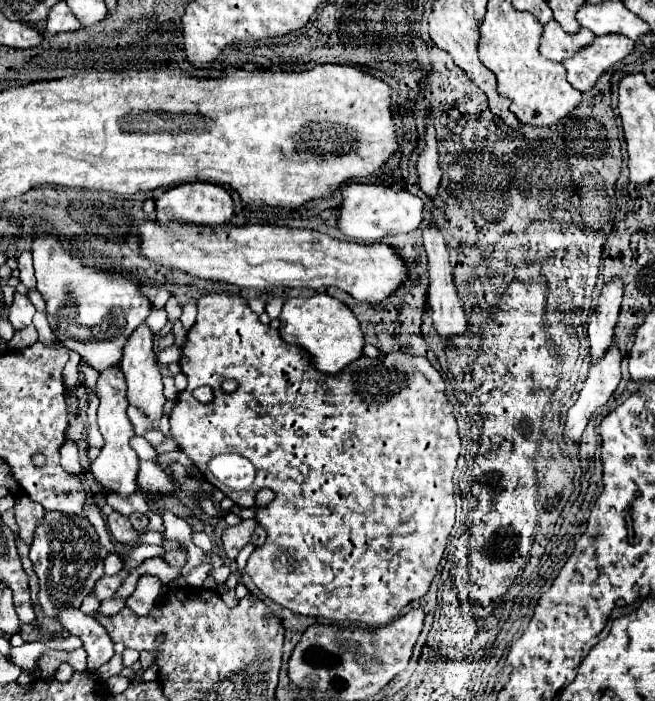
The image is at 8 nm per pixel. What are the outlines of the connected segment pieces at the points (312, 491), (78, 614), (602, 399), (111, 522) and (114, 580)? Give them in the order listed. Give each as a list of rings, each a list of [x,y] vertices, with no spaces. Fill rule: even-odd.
[[[203,294],[197,300],[197,322],[193,328],[187,332],[187,338],[183,342],[183,358],[181,358],[181,372],[187,376],[189,384],[187,388],[179,394],[175,408],[171,410],[171,434],[177,446],[189,456],[189,460],[201,470],[207,482],[211,482],[215,488],[219,488],[227,498],[231,498],[235,504],[243,508],[253,508],[255,518],[259,526],[265,528],[267,540],[263,546],[257,546],[253,554],[247,560],[245,572],[251,576],[255,586],[275,604],[289,608],[291,612],[305,614],[305,616],[323,616],[329,622],[365,622],[369,626],[381,626],[399,616],[399,612],[411,602],[419,600],[427,594],[429,584],[437,572],[437,566],[441,562],[443,550],[447,536],[455,524],[455,492],[453,484],[453,474],[461,450],[461,438],[457,430],[457,420],[453,412],[453,404],[445,396],[445,380],[441,374],[431,366],[431,362],[425,356],[411,356],[405,352],[393,352],[385,354],[379,358],[369,358],[361,356],[355,362],[351,362],[343,372],[329,376],[319,372],[311,356],[297,344],[289,344],[281,338],[279,330],[273,330],[271,326],[263,326],[259,322],[259,316],[247,306],[245,300],[239,300],[237,296],[229,294]],[[225,380],[237,380],[239,388],[233,394],[225,394],[221,390],[221,382]],[[197,386],[209,386],[213,388],[213,402],[201,404],[193,398],[193,390]],[[225,452],[237,452],[251,460],[257,468],[257,476],[251,488],[237,492],[221,484],[207,468],[207,462]],[[263,488],[269,488],[275,492],[275,498],[265,506],[265,508],[255,508],[255,494]]]
[[[63,608],[63,612],[57,612],[57,618],[63,624],[63,628],[67,628],[73,636],[79,636],[83,640],[91,672],[99,670],[99,666],[113,658],[113,642],[105,628],[93,616],[83,614],[79,608]]]
[[[613,342],[605,356],[593,364],[587,372],[583,388],[579,392],[579,400],[569,408],[565,436],[569,440],[581,440],[581,434],[589,422],[589,418],[609,400],[621,380],[621,350]]]
[[[115,510],[107,516],[107,526],[109,526],[111,536],[121,544],[131,544],[139,538],[137,530],[131,526],[131,520],[127,516],[115,512]]]
[[[119,572],[115,576],[103,576],[97,580],[97,584],[93,586],[93,594],[97,600],[107,600],[107,598],[113,598],[113,594],[117,592],[117,588],[121,586],[121,582],[125,580],[127,572]]]

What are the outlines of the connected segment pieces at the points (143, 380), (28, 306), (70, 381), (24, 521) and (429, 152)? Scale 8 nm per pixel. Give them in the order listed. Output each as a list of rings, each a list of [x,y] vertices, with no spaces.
[[[147,324],[137,326],[133,330],[133,334],[129,336],[129,340],[125,342],[123,358],[121,358],[121,370],[123,370],[125,380],[127,380],[127,400],[129,400],[129,404],[145,410],[149,420],[157,420],[163,414],[165,396],[163,396],[163,382],[161,382],[161,374],[159,374],[159,368],[157,368],[155,352],[153,352],[153,332]]]
[[[15,292],[13,304],[11,304],[11,314],[9,314],[9,320],[13,322],[15,330],[29,326],[33,320],[33,314],[35,314],[35,306],[31,304],[31,300],[25,294]]]
[[[69,350],[69,360],[63,368],[63,380],[65,380],[65,387],[71,391],[75,388],[77,380],[79,380],[79,360],[81,356],[73,350]]]
[[[19,494],[17,502],[15,502],[15,520],[19,526],[19,536],[25,544],[31,544],[33,540],[33,532],[37,528],[37,522],[41,520],[41,514],[45,514],[45,510],[41,508],[41,504],[29,500],[27,494]]]
[[[427,110],[425,120],[425,148],[417,158],[417,186],[433,200],[437,196],[439,180],[441,180],[441,168],[439,168],[439,152],[435,142],[435,124],[433,124],[433,112]]]

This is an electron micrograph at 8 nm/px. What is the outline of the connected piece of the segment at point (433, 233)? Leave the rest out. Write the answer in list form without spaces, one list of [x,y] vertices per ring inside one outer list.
[[[431,224],[429,228],[423,230],[423,244],[425,244],[425,250],[427,250],[427,258],[429,258],[429,304],[431,304],[431,310],[433,310],[433,322],[435,322],[435,330],[439,332],[441,340],[447,342],[451,336],[455,334],[461,334],[467,330],[467,318],[465,318],[465,312],[463,312],[463,304],[457,296],[457,288],[453,284],[453,268],[451,268],[451,262],[449,262],[449,250],[447,250],[447,242],[443,238],[443,234],[439,232],[439,226],[437,224]]]

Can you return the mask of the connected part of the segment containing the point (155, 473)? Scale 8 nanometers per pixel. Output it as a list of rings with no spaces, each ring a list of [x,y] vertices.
[[[141,462],[137,484],[145,492],[145,496],[171,494],[173,492],[173,484],[171,484],[169,476],[161,470],[161,466],[157,466],[153,462]]]

